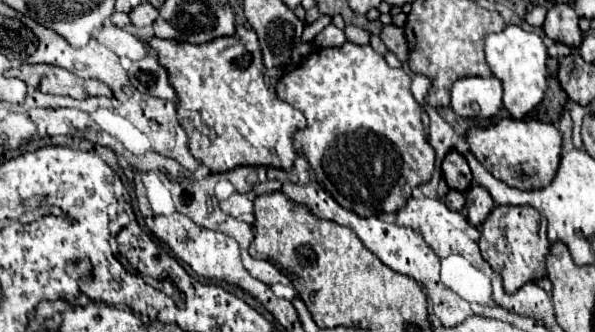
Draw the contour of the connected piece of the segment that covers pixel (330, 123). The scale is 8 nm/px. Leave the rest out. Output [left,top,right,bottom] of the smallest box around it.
[277,43,435,217]

